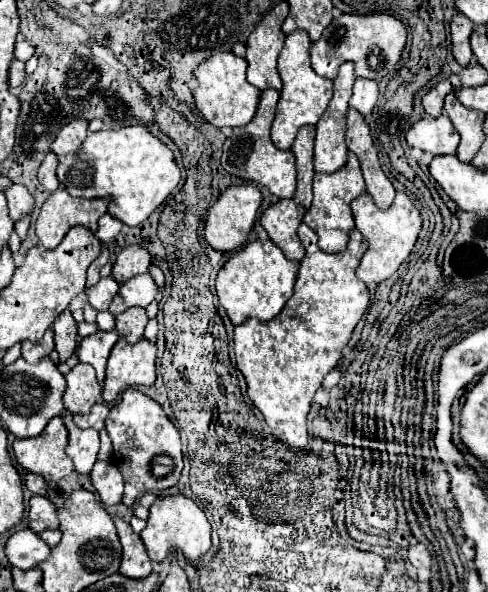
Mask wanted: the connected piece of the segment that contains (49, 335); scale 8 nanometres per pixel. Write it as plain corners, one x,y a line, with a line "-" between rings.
48,329
38,343
30,343
30,341
24,341
24,343
22,343
22,357
24,357
26,361
30,361
30,363
38,363
38,361
40,361
42,357
46,357
52,349
54,349
54,331

